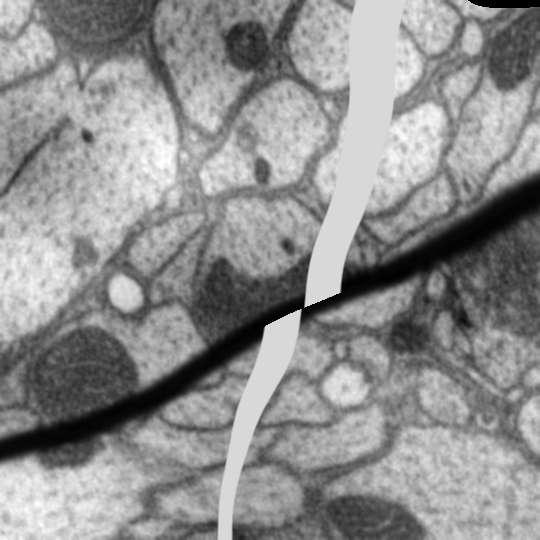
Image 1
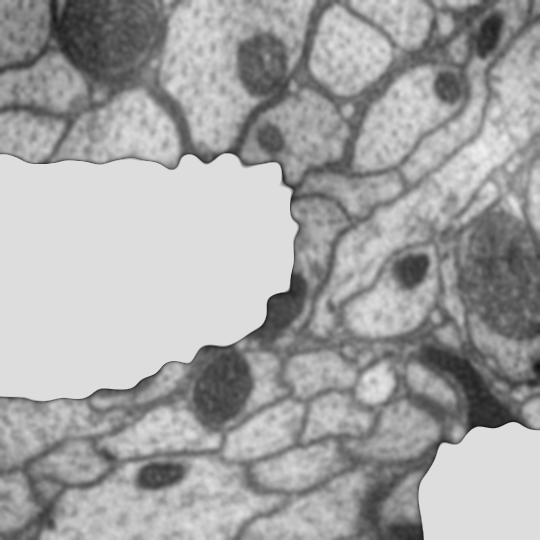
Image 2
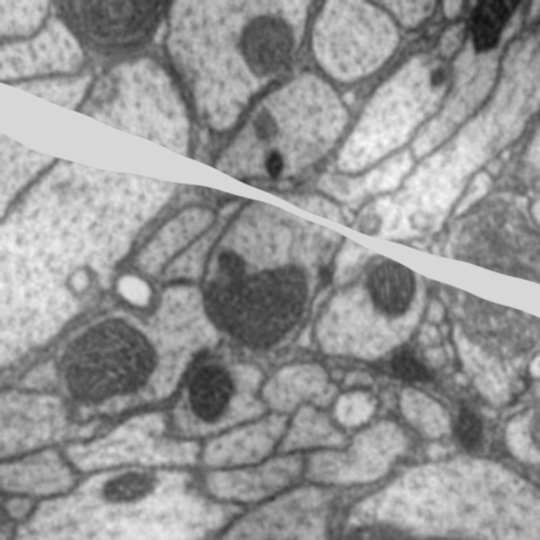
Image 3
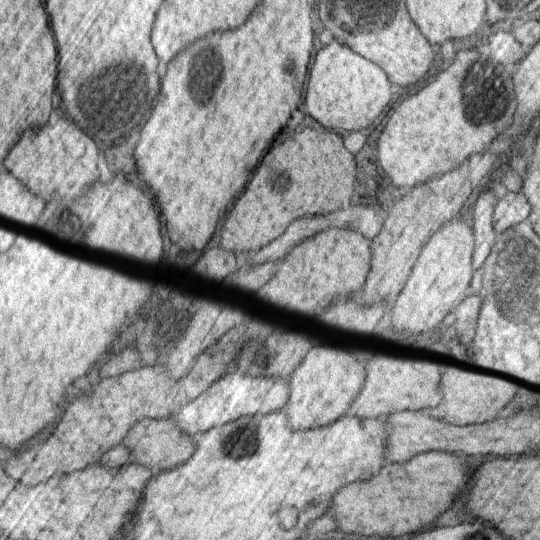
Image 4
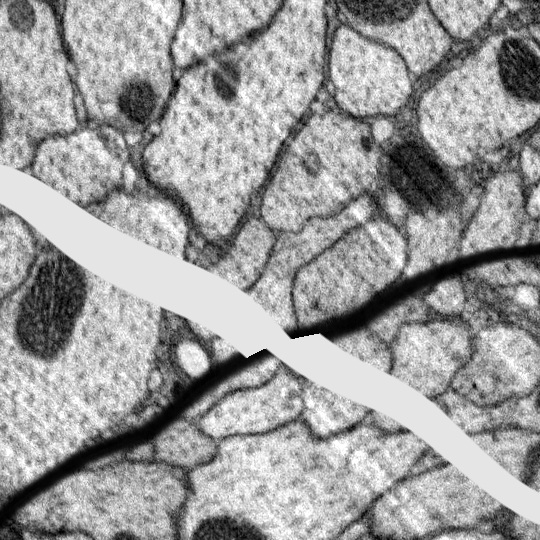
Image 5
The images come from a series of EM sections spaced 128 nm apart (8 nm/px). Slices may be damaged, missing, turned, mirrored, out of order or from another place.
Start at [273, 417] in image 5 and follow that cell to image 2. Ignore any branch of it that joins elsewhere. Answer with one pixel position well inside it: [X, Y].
[163, 430]

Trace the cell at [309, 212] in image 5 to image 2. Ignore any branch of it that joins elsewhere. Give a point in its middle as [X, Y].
[302, 133]

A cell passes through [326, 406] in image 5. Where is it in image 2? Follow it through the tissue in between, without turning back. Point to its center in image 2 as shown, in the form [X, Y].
[277, 429]

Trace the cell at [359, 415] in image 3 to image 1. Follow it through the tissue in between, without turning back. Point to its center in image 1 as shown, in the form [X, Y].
[345, 388]

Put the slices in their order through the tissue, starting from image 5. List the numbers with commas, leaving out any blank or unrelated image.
5, 4, 2, 3, 1

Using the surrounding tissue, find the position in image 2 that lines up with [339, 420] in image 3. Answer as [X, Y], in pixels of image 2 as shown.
[344, 408]

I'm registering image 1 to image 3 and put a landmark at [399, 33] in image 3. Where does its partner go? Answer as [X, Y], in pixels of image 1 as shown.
[421, 66]

